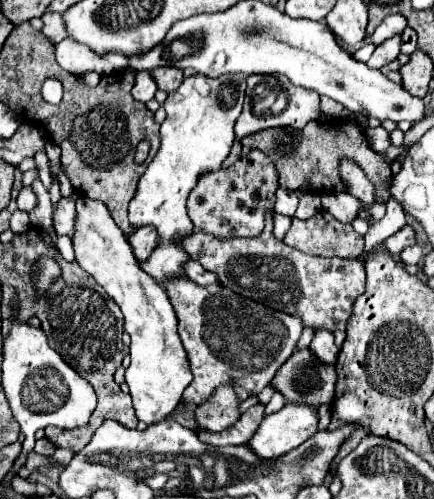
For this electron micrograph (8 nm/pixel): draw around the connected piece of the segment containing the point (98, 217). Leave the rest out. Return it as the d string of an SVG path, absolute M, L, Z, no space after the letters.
M79 196L76 216L72 238L76 261L96 279L98 285L106 289L126 319L124 327L130 335L130 365L126 369L126 383L130 387L136 417L148 425L158 423L174 411L174 407L182 401L182 391L192 381L186 349L178 335L176 313L172 311L164 289L138 267L130 243L100 201L88 201L87 197Z

